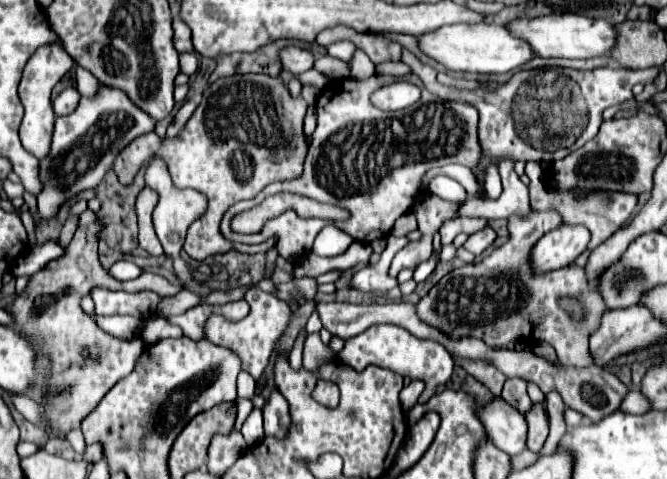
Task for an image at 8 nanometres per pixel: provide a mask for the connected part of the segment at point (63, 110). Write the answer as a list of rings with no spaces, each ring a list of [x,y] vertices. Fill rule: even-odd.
[[[66,88],[56,100],[54,100],[54,112],[56,116],[66,116],[70,112],[74,112],[74,108],[78,106],[80,100],[80,92],[76,88]]]

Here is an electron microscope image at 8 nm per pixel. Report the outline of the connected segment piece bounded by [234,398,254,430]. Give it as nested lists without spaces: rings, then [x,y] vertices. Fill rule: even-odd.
[[[237,398],[236,399],[237,416],[235,421],[236,430],[241,430],[242,424],[253,410],[253,403],[248,399]]]

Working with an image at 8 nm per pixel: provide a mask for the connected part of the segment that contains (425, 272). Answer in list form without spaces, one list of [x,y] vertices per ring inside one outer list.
[[[430,256],[430,260],[418,264],[418,268],[414,268],[414,282],[424,282],[434,272],[436,264],[438,264],[436,256]]]

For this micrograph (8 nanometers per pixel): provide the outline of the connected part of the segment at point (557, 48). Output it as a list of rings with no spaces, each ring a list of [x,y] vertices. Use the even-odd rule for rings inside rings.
[[[550,14],[550,16],[536,16],[536,18],[518,18],[506,24],[508,32],[514,32],[520,40],[526,40],[534,54],[542,58],[594,58],[604,56],[612,50],[616,42],[614,24],[586,18],[578,14]]]

